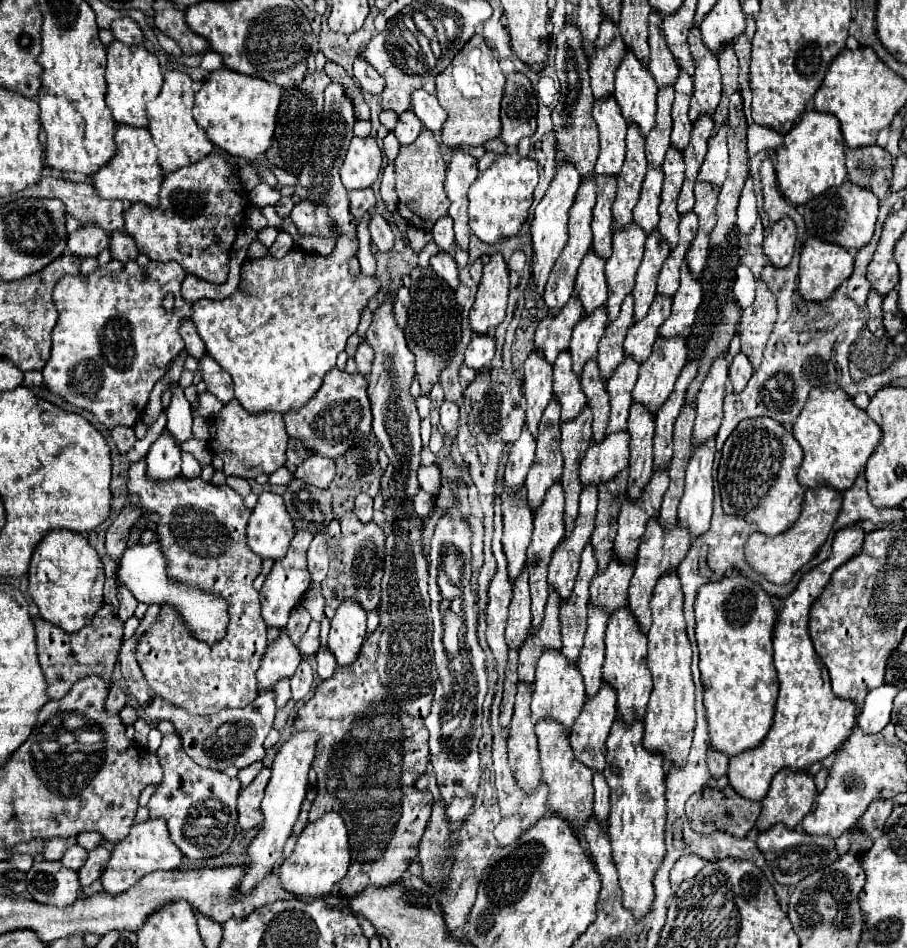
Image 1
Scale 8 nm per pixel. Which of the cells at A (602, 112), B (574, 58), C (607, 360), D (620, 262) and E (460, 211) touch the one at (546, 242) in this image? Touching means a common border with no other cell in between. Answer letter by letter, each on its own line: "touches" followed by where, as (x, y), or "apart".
A: apart
B: touches (573, 166)
C: apart
D: apart
E: apart

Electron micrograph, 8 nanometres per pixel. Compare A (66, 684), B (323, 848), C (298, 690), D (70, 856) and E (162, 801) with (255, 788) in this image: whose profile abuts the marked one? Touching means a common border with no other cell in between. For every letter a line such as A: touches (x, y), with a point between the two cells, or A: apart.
A: apart
B: apart
C: apart
D: apart
E: touches (237, 809)

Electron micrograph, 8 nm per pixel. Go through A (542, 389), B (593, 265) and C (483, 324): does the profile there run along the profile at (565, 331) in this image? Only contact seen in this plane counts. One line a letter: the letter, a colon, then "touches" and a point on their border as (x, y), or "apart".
A: touches (543, 357)
B: touches (580, 303)
C: apart

